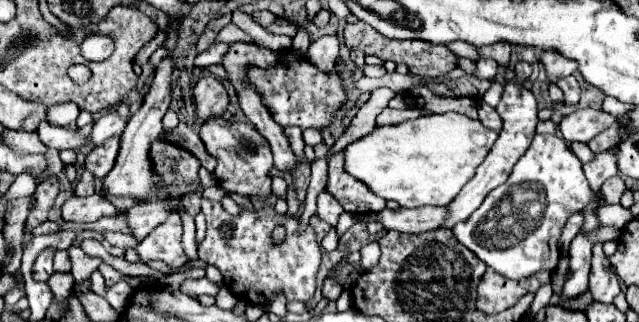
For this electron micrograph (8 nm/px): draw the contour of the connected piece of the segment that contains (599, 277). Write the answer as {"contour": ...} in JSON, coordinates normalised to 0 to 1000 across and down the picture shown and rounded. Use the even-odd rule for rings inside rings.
{"contour":[[[933,752],[926,770],[926,839],[923,839],[923,888],[926,925],[942,944],[958,944],[958,932],[970,913],[970,870],[964,863],[945,776],[942,752]]]}

